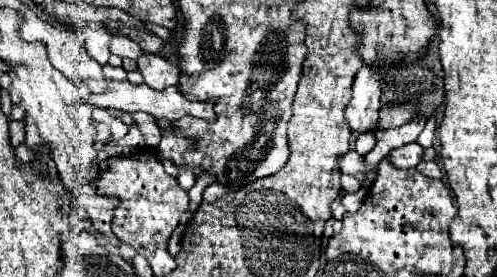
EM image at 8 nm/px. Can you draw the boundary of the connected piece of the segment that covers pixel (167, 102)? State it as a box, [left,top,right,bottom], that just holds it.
[86,79,214,121]

